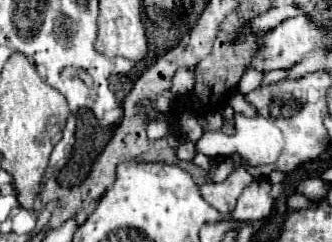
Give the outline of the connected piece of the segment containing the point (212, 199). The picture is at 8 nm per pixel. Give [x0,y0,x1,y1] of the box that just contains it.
[199,154,253,213]

